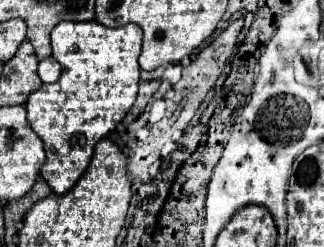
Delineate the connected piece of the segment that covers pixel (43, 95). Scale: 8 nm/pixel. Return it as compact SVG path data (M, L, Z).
M96 20L90 22L60 22L52 30L52 56L60 62L62 74L54 84L42 84L28 96L26 110L32 130L42 138L46 150L46 162L40 170L44 180L56 194L66 194L78 178L88 168L94 146L98 140L108 136L116 124L128 114L132 104L138 96L138 56L142 52L142 30L140 26L126 24L118 28L108 28L98 24Z

